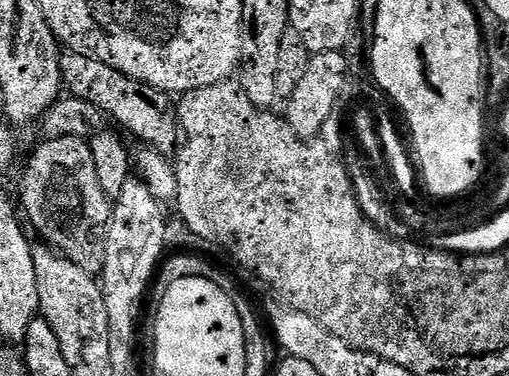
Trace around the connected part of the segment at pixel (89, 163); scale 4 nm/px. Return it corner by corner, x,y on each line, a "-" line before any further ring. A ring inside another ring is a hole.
66,134
63,138
42,140
22,178
20,210
25,221
34,225
45,245
64,254
84,268
84,272
101,275
106,262
106,231
110,225
112,202
104,188
100,188
96,160
85,137

